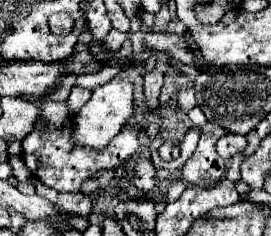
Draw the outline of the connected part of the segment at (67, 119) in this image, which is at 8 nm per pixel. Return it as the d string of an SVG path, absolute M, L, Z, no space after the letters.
M45 104L39 122L35 124L35 130L23 140L23 160L27 168L37 176L45 186L57 190L57 192L79 192L81 184L89 180L93 174L111 170L117 166L123 166L129 158L135 156L139 142L137 142L137 130L135 124L125 124L123 130L109 142L109 146L103 152L97 152L87 146L73 144L71 138L73 118L69 116L69 110L65 104Z

